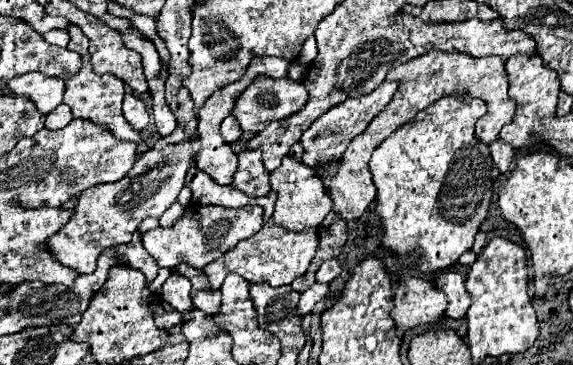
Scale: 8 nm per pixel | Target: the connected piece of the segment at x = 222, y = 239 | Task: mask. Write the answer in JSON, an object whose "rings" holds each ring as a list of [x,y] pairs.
{"rings":[[[189,204],[171,228],[155,228],[143,234],[145,250],[157,260],[159,266],[173,268],[181,262],[191,264],[193,268],[205,268],[209,262],[221,258],[225,252],[233,250],[241,240],[257,234],[263,228],[263,208],[261,206],[243,206],[243,208],[225,208],[225,206],[203,206]]]}

